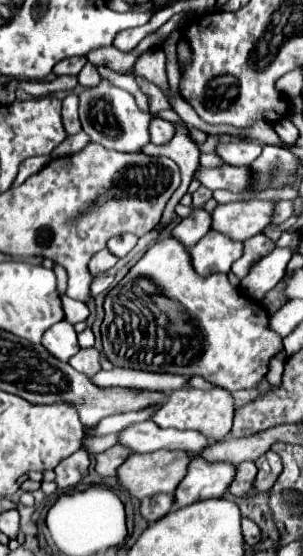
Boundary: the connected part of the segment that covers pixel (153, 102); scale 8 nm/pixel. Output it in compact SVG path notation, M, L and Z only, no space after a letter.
M135 76L135 80L138 87L142 89L142 93L148 95L148 99L150 99L150 113L152 113L154 117L158 117L158 113L164 111L164 109L170 109L164 93L162 93L154 83L150 83L150 81L146 81L146 79L138 76Z

